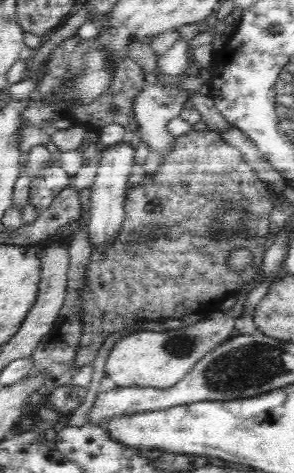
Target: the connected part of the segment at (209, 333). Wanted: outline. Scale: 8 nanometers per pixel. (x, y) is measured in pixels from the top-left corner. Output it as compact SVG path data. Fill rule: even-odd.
M242 299L229 310L214 309L203 321L165 331L140 330L119 339L110 351L105 375L117 386L154 387L164 389L178 383L203 357L228 340L234 321L245 312Z

